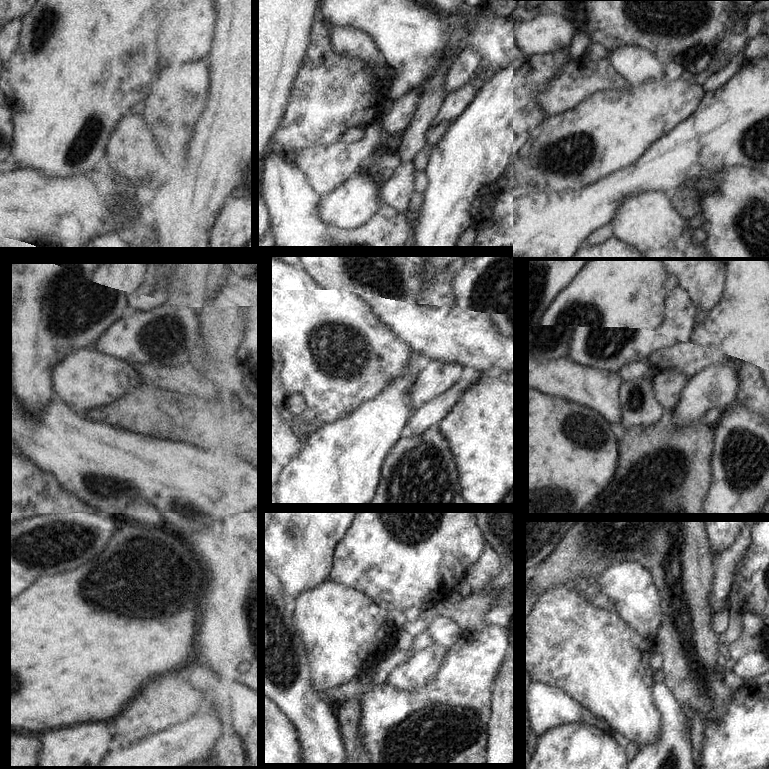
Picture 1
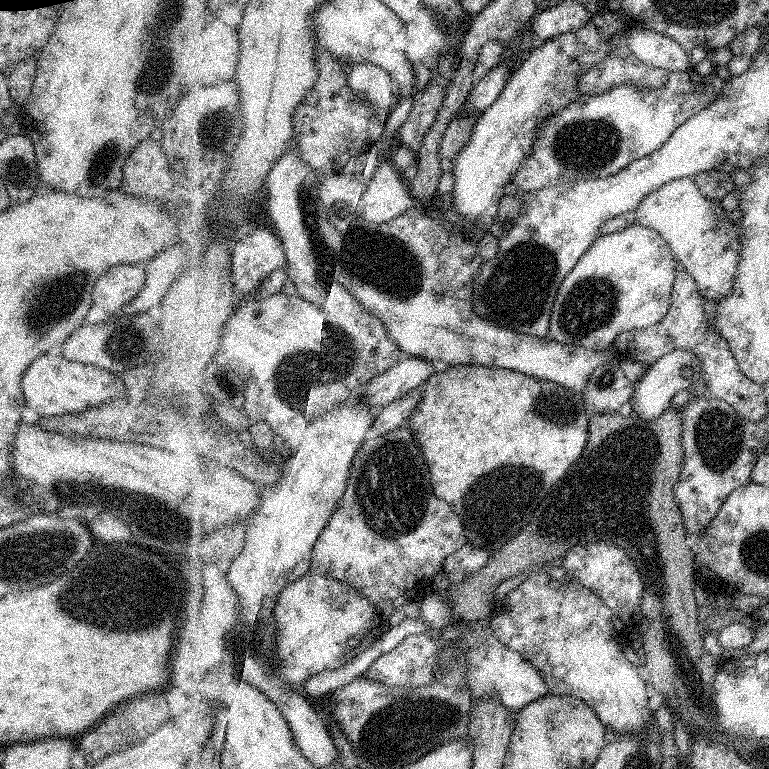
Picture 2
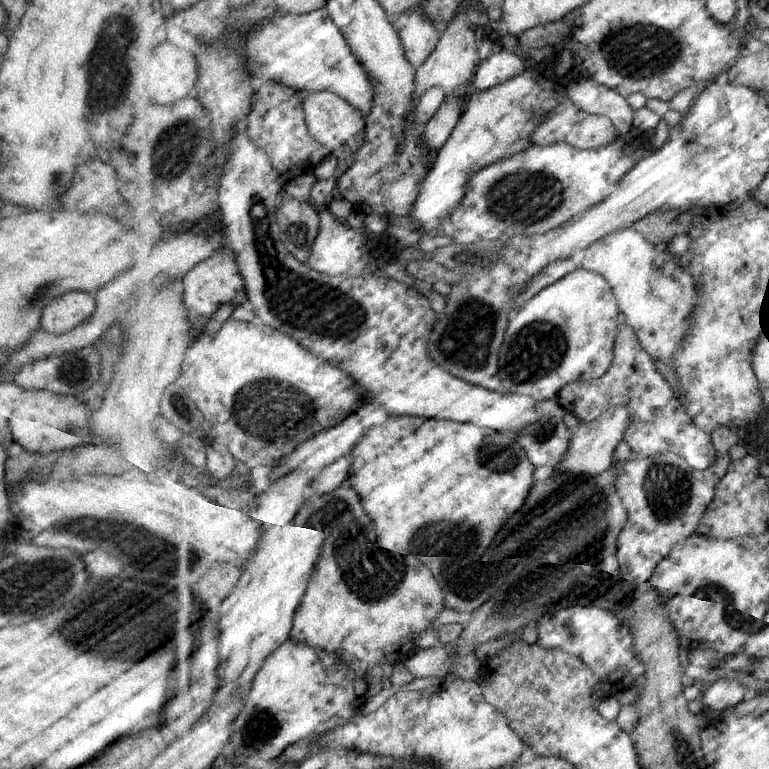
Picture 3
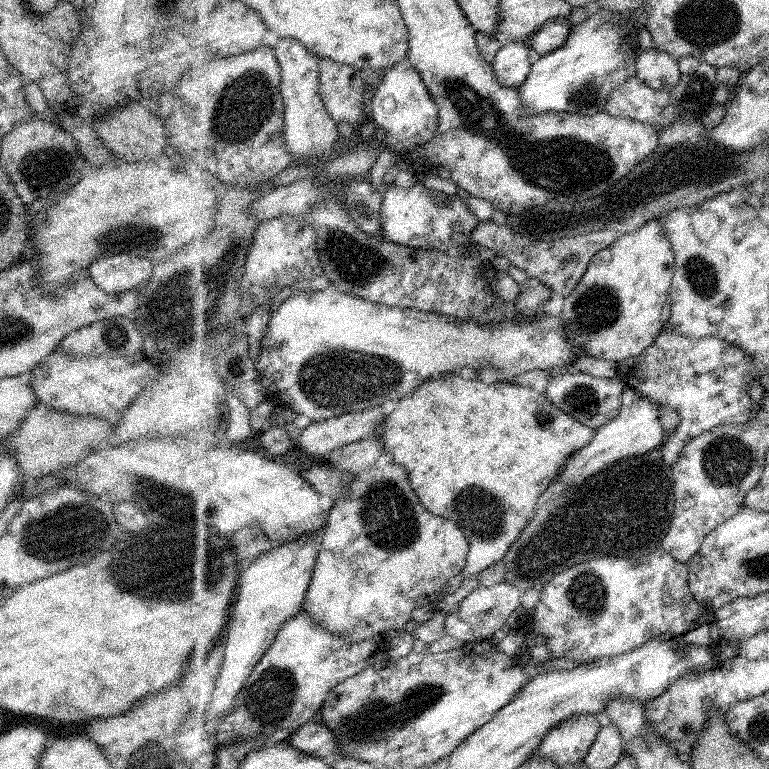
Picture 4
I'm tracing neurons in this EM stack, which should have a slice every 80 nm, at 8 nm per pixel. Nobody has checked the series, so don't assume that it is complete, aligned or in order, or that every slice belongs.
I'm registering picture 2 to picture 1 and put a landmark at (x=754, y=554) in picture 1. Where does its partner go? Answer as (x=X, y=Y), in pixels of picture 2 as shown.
(x=729, y=527)

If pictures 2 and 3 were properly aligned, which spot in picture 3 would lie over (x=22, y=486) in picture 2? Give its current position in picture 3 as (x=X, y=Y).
(x=10, y=520)

